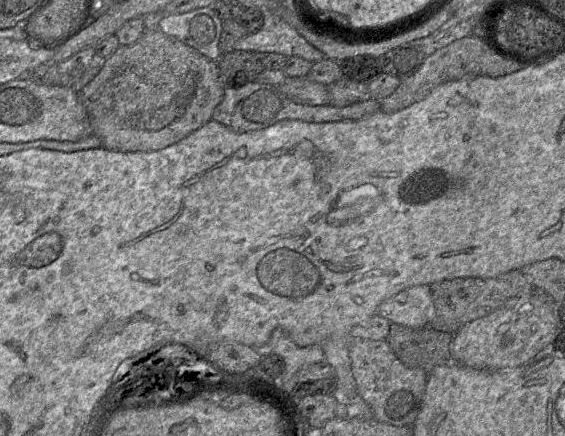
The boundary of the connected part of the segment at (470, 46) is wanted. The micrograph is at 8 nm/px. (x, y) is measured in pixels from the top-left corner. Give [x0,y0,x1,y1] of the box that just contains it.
[380,35,526,113]

